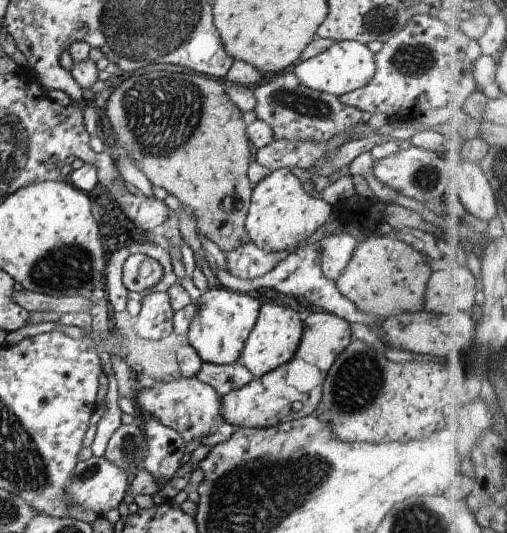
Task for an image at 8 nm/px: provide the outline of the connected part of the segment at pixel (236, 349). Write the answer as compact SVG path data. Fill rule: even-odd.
M215 286L204 292L198 300L198 313L190 323L187 335L190 345L203 362L228 365L238 361L244 351L246 340L256 323L260 301L245 293L217 289Z

